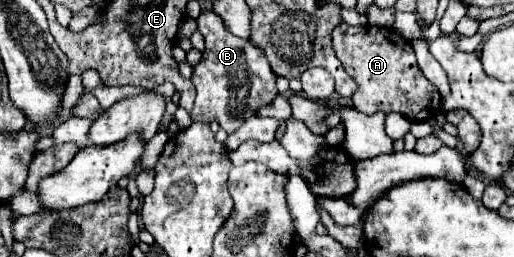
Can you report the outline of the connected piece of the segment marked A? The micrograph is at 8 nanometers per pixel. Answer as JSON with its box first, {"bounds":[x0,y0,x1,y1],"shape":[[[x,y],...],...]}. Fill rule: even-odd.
{"bounds":[333,24,441,122],"shape":[[[339,24],[333,30],[333,50],[335,50],[337,58],[341,60],[345,72],[357,82],[357,90],[351,96],[351,100],[353,100],[353,106],[359,112],[363,112],[363,114],[399,112],[399,114],[407,116],[411,122],[429,120],[429,118],[439,114],[441,96],[439,96],[437,88],[423,76],[409,40],[405,40],[393,28],[381,28],[381,26],[359,26],[359,28],[355,28],[355,26],[349,26],[349,24]]]}

